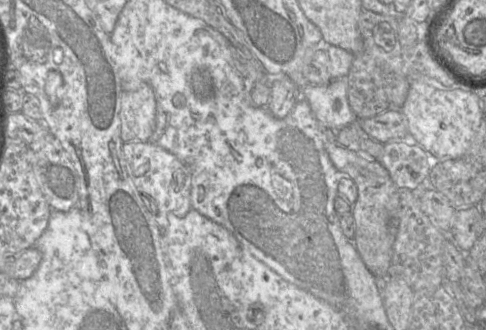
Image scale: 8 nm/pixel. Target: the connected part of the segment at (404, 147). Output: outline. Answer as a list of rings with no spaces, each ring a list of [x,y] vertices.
[[[402,141],[384,144],[381,157],[375,160],[385,167],[399,190],[415,190],[431,170],[426,151],[421,146],[411,146]]]

